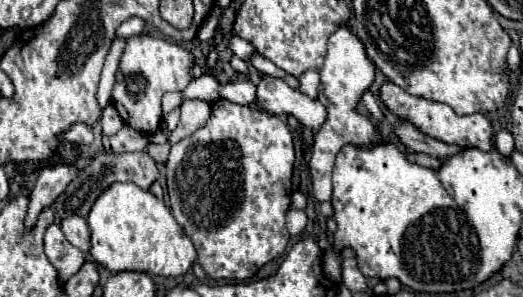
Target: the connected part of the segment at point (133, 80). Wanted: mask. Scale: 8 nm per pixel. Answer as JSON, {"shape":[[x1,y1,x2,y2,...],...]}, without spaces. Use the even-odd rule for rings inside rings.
{"shape":[[151,34,127,38,117,70,117,82,113,88,113,106,121,114,123,122,143,134,155,132,161,124,163,94,183,90,191,82,193,60,193,52,187,52,177,42,169,42]]}

